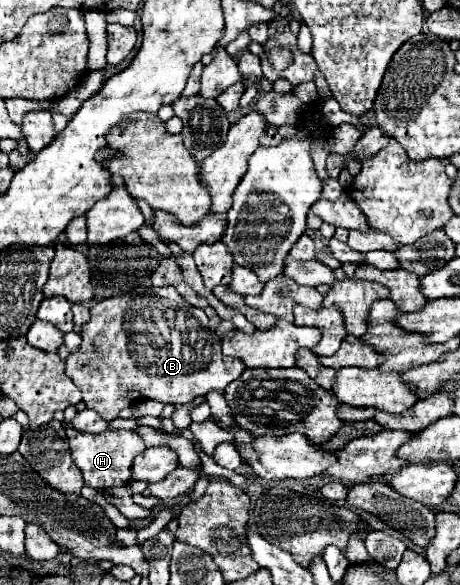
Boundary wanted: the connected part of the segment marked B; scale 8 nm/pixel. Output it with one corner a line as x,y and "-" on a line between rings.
148,290
138,296
112,296
104,298
90,308
90,322
82,328
82,346
66,360
66,374
80,388
82,400
88,408
100,412
104,420
114,420
122,408
130,402
148,398
168,404
184,404
196,396
204,396
210,390
224,390
244,372
244,362
224,356
220,342
204,342
208,334
214,334
208,326
208,316
192,306
182,306
174,298
160,298
160,292

